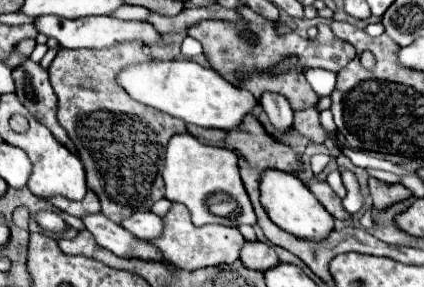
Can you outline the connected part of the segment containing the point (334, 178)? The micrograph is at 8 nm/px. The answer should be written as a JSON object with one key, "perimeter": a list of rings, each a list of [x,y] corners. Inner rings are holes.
{"perimeter":[[[334,169],[334,171],[330,171],[330,173],[328,173],[328,177],[326,177],[326,181],[328,181],[328,185],[330,185],[338,195],[340,195],[340,198],[344,199],[346,196],[346,189],[344,185],[342,185],[340,171],[336,171],[336,169]]]}

